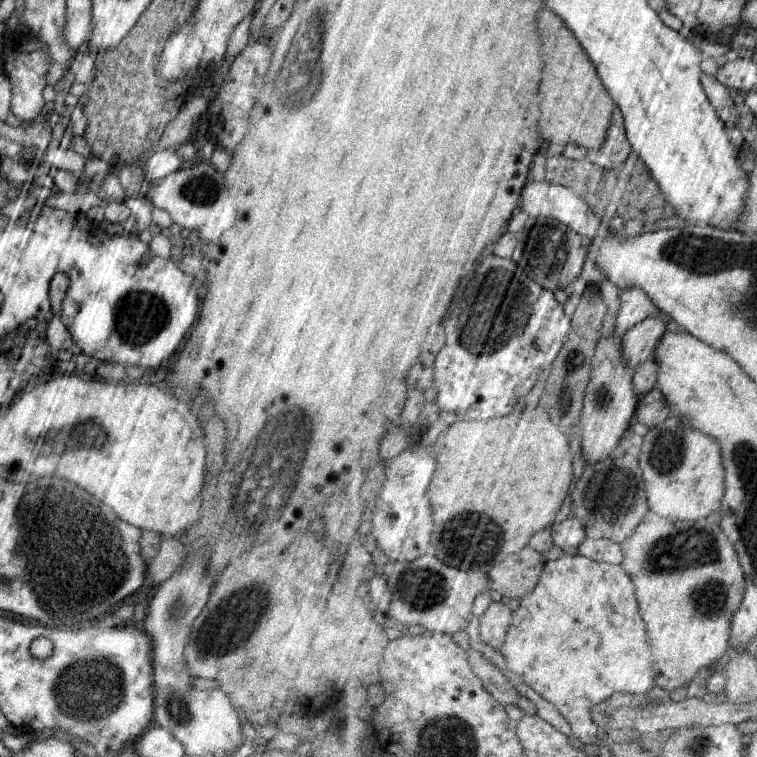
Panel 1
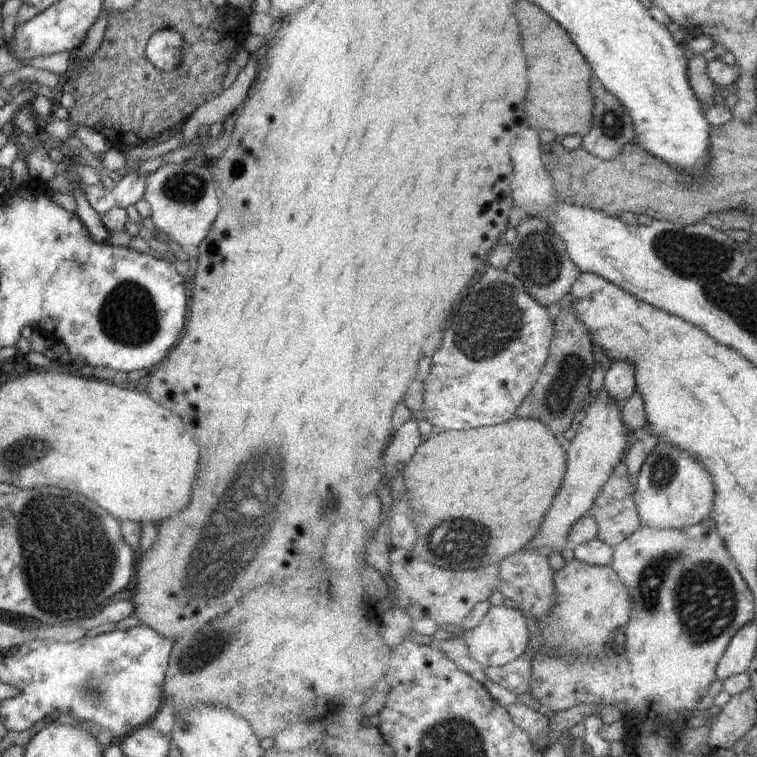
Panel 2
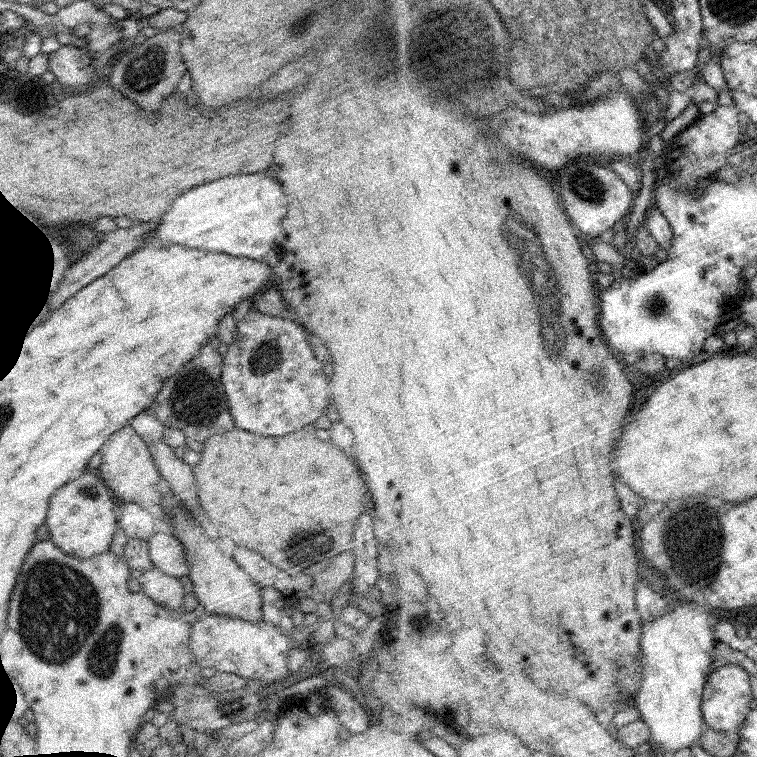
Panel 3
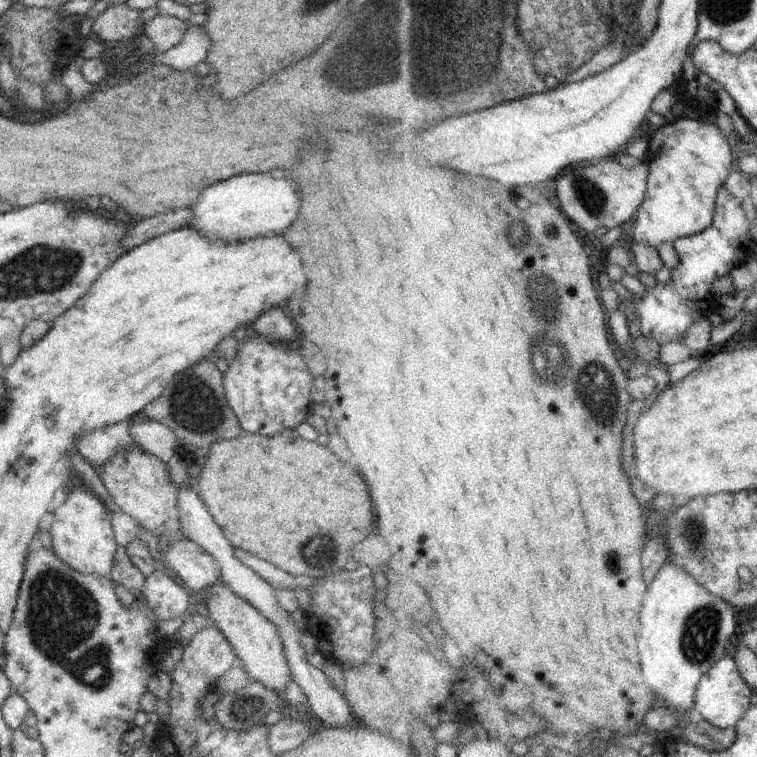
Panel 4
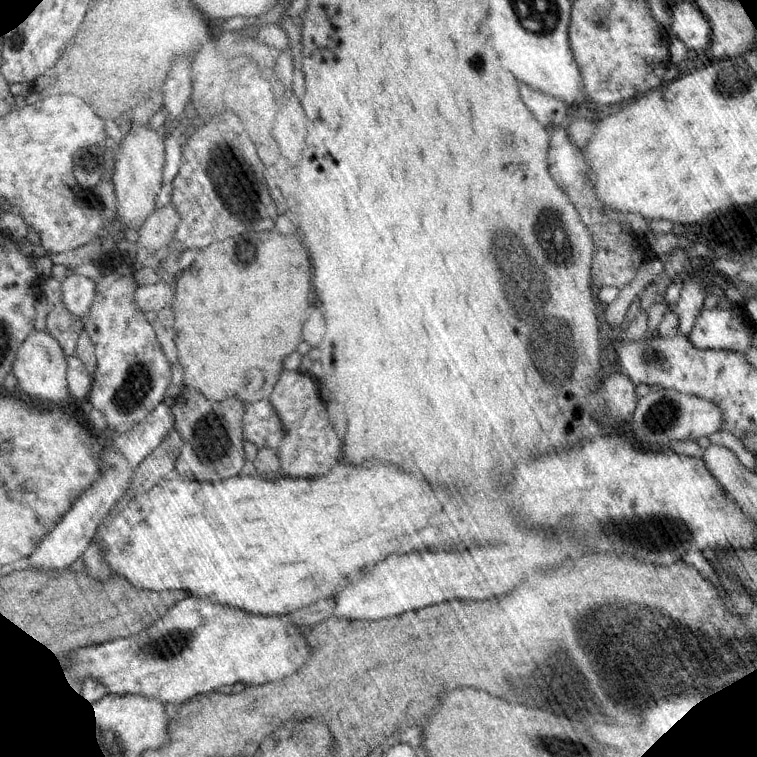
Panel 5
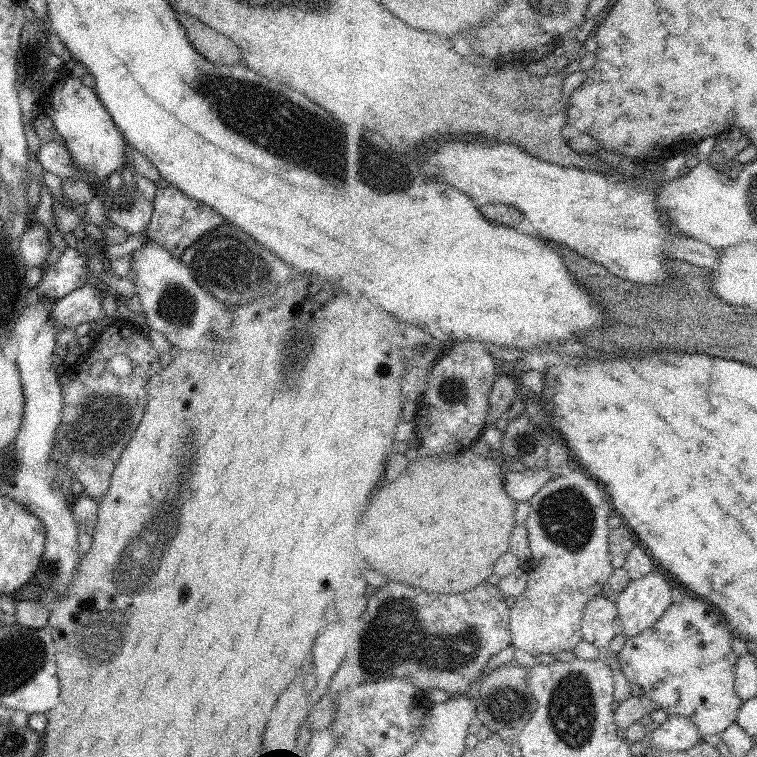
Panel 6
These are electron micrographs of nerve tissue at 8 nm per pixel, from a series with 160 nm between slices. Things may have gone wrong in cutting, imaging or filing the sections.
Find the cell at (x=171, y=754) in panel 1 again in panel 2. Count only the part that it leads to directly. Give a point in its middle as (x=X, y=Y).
(x=142, y=747)

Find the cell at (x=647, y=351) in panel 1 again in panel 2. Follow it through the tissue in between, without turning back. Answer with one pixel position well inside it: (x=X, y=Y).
(x=620, y=381)

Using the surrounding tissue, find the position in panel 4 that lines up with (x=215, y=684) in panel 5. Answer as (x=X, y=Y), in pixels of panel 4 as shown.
(x=79, y=202)

